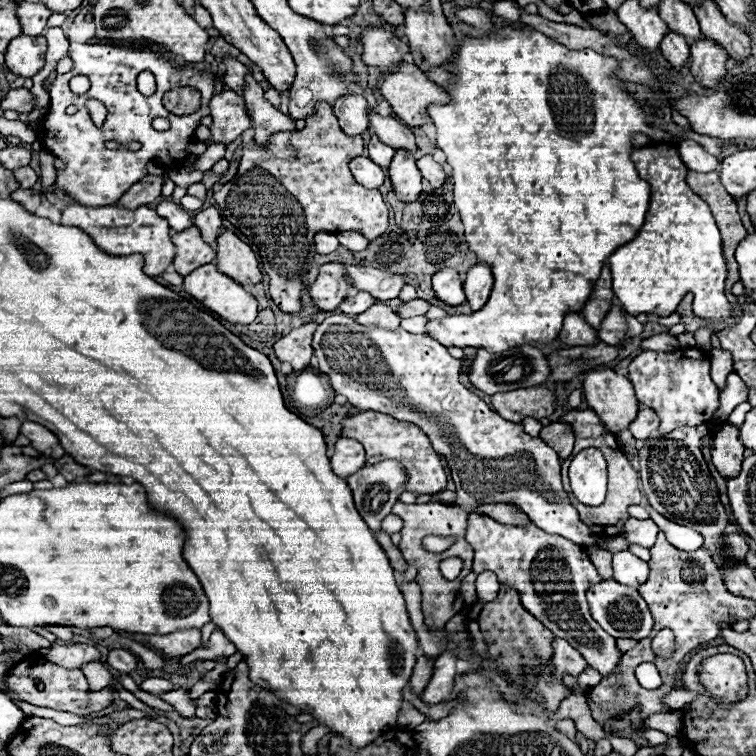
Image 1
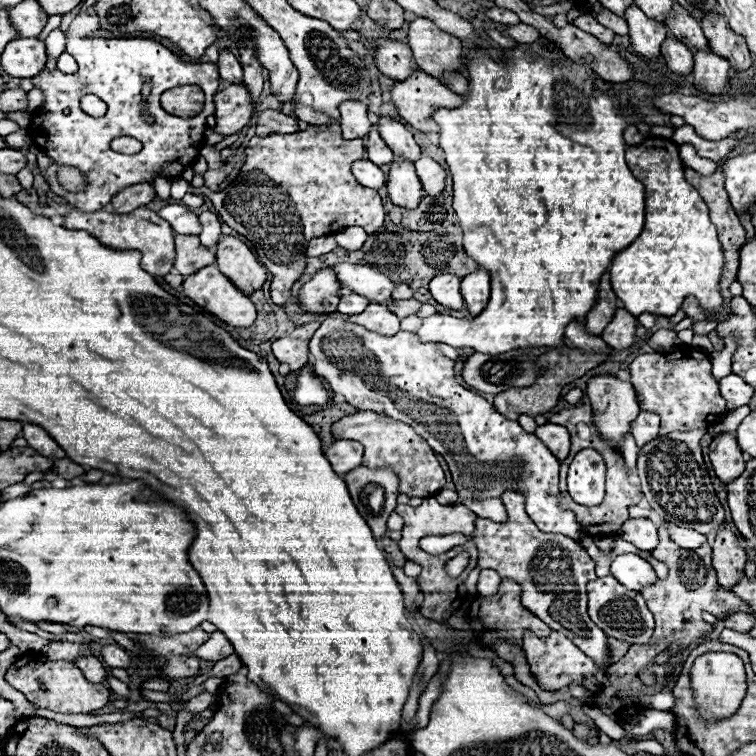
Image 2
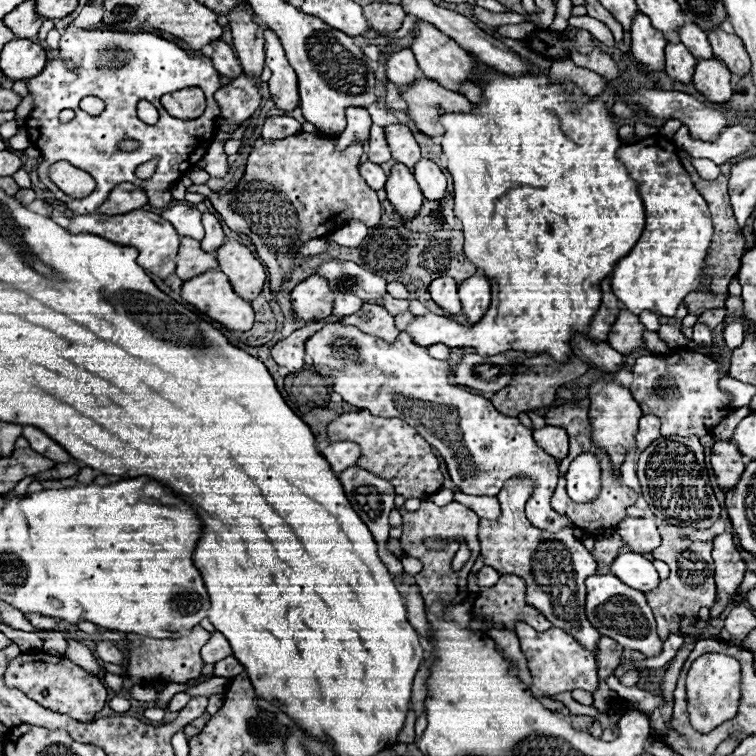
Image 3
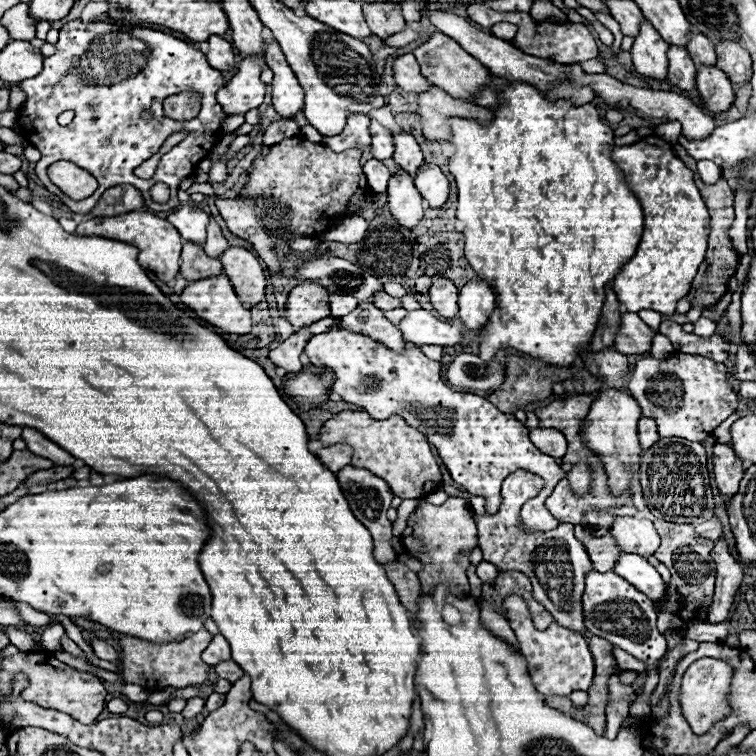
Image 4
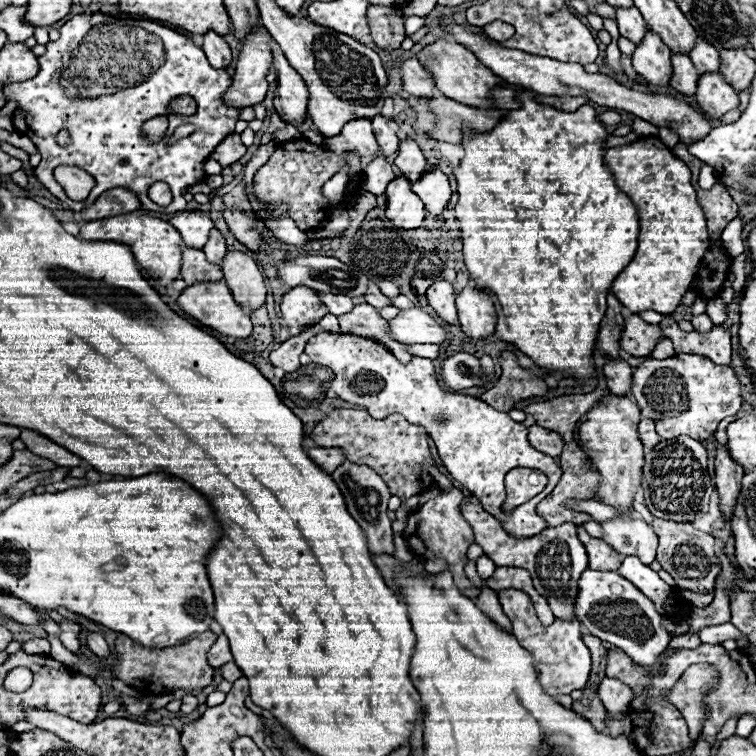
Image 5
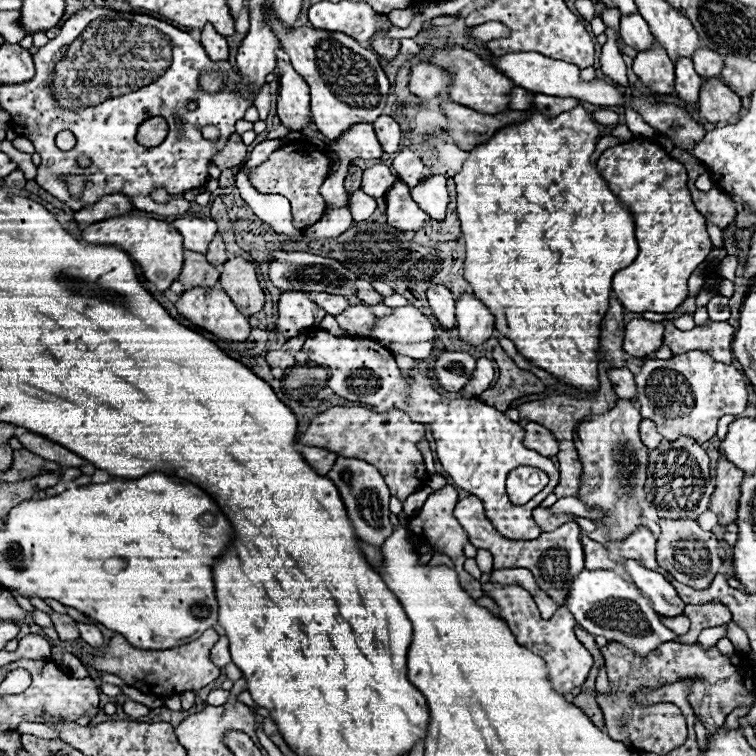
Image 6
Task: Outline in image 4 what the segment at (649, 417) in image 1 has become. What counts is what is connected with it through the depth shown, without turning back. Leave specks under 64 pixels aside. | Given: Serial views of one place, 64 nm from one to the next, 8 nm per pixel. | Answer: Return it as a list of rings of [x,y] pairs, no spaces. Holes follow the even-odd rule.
[[[640,418],[638,422],[638,438],[640,438],[640,446],[642,450],[648,450],[648,446],[658,442],[658,426],[654,418]]]

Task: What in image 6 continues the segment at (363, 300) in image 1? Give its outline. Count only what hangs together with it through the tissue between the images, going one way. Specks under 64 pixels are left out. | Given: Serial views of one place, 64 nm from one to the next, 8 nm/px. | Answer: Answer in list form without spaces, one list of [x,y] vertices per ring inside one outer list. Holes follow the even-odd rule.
[[[308,292],[308,296],[310,296],[320,308],[324,308],[324,310],[326,310],[328,314],[332,314],[332,316],[344,312],[344,310],[350,306],[344,296],[336,296],[336,294],[324,294],[324,292],[316,294],[316,292]]]

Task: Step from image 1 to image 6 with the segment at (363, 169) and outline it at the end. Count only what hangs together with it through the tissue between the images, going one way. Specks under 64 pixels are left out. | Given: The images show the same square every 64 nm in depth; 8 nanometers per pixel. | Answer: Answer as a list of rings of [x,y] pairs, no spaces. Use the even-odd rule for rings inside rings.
[[[378,162],[376,166],[372,168],[366,168],[364,170],[364,176],[362,176],[362,190],[366,194],[372,194],[372,198],[380,198],[386,194],[388,186],[392,186],[392,182],[396,182],[398,178],[392,174],[392,170]]]

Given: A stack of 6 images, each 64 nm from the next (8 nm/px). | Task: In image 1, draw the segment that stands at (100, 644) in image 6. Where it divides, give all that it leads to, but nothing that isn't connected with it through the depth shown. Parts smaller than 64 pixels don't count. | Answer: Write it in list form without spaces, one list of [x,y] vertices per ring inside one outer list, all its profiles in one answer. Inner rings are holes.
[[[110,650],[108,652],[108,666],[118,670],[118,672],[124,672],[124,674],[130,674],[136,670],[138,666],[138,658],[126,650]]]

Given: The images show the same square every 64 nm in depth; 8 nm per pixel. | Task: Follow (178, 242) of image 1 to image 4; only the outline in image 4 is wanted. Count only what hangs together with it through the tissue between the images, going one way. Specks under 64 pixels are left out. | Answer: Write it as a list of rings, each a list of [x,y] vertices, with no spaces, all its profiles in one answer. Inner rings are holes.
[[[184,242],[180,256],[180,276],[184,276],[188,282],[194,282],[196,278],[208,278],[212,274],[222,274],[222,264],[216,258],[206,256],[200,244]]]

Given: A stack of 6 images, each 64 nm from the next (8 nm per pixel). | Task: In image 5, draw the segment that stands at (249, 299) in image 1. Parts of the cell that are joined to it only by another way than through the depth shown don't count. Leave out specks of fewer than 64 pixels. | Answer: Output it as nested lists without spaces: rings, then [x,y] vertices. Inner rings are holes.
[[[224,280],[218,282],[198,282],[190,288],[186,288],[180,298],[178,298],[178,306],[190,314],[192,318],[196,318],[200,324],[224,334],[224,336],[234,336],[234,338],[246,338],[252,334],[252,322],[250,322],[250,314],[246,314],[242,310],[240,304],[236,304],[230,288],[226,286]]]

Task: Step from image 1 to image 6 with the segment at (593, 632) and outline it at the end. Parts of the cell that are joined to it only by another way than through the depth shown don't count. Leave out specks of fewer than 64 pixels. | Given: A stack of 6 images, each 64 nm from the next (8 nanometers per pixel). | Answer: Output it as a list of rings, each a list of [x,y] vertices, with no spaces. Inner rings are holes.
[[[520,466],[516,470],[512,470],[508,474],[506,480],[506,490],[508,490],[508,498],[512,504],[522,504],[532,500],[544,486],[548,484],[548,476],[538,470],[538,468],[530,468],[530,466]],[[468,496],[468,498],[460,500],[456,504],[454,514],[462,522],[462,526],[468,530],[470,542],[476,548],[484,548],[492,554],[494,570],[500,570],[504,566],[524,566],[534,574],[538,588],[542,588],[558,606],[566,606],[566,598],[572,588],[572,578],[576,578],[576,574],[580,574],[580,570],[584,570],[580,526],[576,522],[566,522],[556,530],[542,532],[536,540],[508,540],[482,514],[482,504],[476,496]]]

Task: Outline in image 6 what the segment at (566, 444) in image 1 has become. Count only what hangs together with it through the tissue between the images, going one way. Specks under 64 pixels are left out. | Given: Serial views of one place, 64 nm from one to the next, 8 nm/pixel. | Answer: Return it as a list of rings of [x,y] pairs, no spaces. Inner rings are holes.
[[[534,422],[526,424],[524,430],[526,430],[524,444],[530,450],[536,450],[538,454],[544,454],[544,456],[556,456],[558,454],[558,440],[554,438],[554,434],[550,430],[546,430],[544,426],[534,424]]]

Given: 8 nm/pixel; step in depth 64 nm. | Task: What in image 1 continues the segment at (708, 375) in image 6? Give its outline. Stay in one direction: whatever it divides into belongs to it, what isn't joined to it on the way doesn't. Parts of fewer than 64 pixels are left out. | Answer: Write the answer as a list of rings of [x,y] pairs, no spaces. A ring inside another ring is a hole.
[[[676,350],[664,354],[642,352],[630,364],[630,382],[642,406],[652,408],[660,416],[660,432],[668,434],[682,426],[698,426],[712,418],[718,408],[718,388],[710,380],[710,360],[700,350]],[[644,356],[644,358],[642,358]]]

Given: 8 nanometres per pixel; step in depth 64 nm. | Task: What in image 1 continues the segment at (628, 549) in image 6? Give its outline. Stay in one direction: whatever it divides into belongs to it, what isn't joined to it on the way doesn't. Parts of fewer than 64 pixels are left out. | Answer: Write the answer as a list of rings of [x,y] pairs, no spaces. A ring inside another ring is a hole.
[[[630,518],[626,524],[624,524],[624,530],[622,534],[626,536],[626,540],[630,544],[640,544],[644,548],[650,548],[652,542],[656,542],[656,534],[658,534],[658,526],[648,518],[648,520],[636,520],[636,518]]]

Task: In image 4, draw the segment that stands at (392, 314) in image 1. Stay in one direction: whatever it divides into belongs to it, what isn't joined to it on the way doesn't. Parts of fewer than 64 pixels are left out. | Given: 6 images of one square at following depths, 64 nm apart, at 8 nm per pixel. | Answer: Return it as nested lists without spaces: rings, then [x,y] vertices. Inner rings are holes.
[[[360,304],[352,314],[340,318],[340,326],[384,342],[392,350],[402,350],[404,340],[400,330],[374,304]]]

